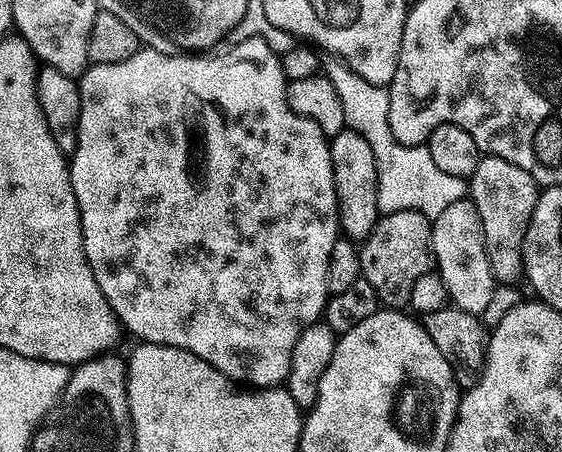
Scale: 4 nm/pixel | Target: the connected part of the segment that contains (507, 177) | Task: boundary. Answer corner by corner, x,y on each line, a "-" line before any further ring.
484,155
478,161
478,169
474,169
470,180
470,200
477,207
478,217
481,219
481,232
484,235
486,257
495,282
500,285
516,285
524,275
524,238
526,229
530,225
530,217
534,217
534,205
538,201
541,188
536,179
526,173
526,169
518,169
510,161
497,155

